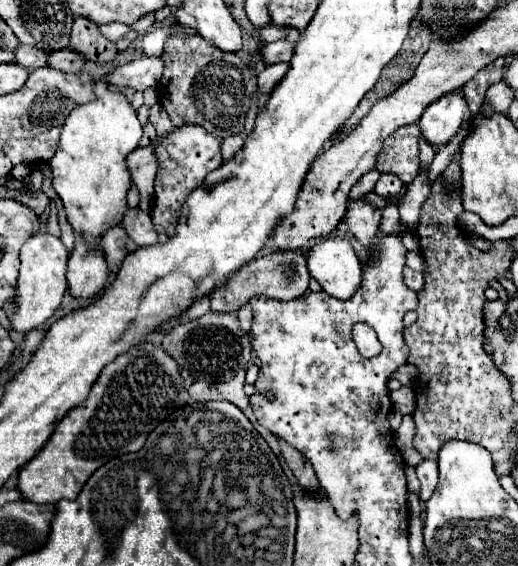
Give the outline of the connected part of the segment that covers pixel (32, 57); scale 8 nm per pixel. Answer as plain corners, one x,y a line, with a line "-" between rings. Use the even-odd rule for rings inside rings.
20,46
16,50
16,62
26,68
44,68
48,66
48,52
36,46

